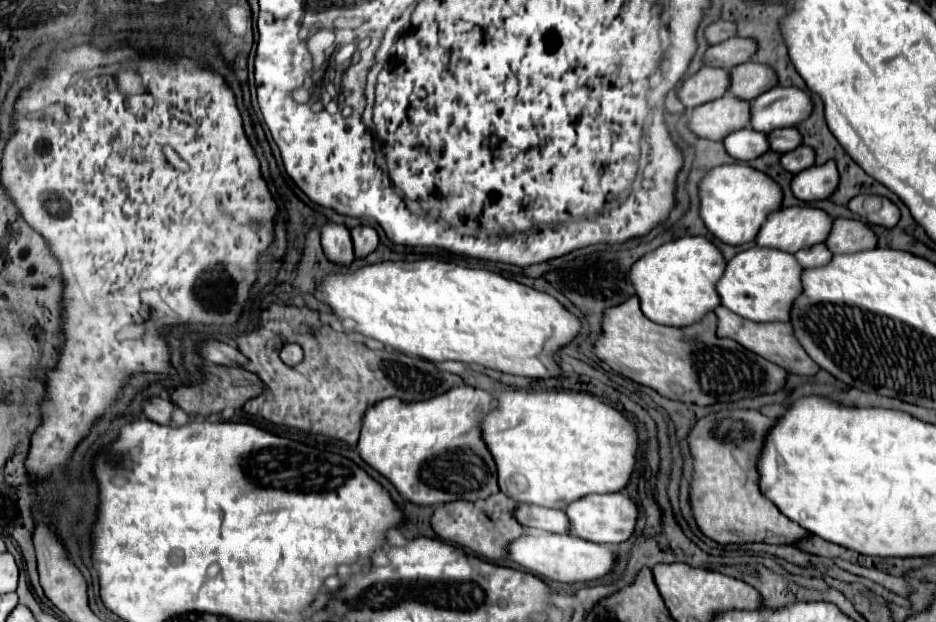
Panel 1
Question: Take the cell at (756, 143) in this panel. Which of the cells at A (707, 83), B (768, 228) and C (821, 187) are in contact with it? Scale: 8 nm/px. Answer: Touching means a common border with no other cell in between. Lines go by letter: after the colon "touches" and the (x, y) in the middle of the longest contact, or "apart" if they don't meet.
A: apart
B: apart
C: apart

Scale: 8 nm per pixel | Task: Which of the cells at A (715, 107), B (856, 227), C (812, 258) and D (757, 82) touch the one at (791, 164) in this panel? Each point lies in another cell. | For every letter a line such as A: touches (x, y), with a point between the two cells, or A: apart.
A: apart
B: apart
C: apart
D: apart

